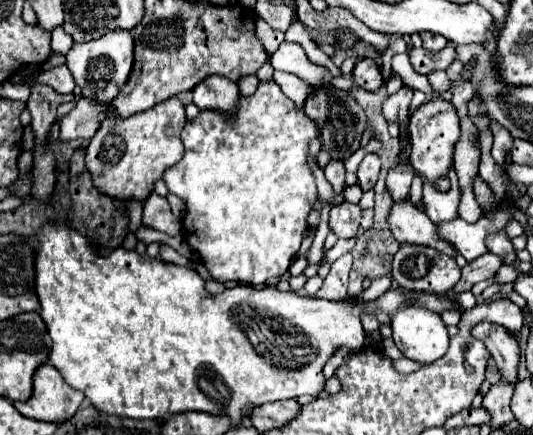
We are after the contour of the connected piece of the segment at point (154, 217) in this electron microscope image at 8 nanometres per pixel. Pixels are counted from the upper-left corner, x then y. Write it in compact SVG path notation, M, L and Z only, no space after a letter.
M155 192L143 204L142 223L145 226L174 236L177 232L179 234L182 229L180 221L172 213L166 198Z

